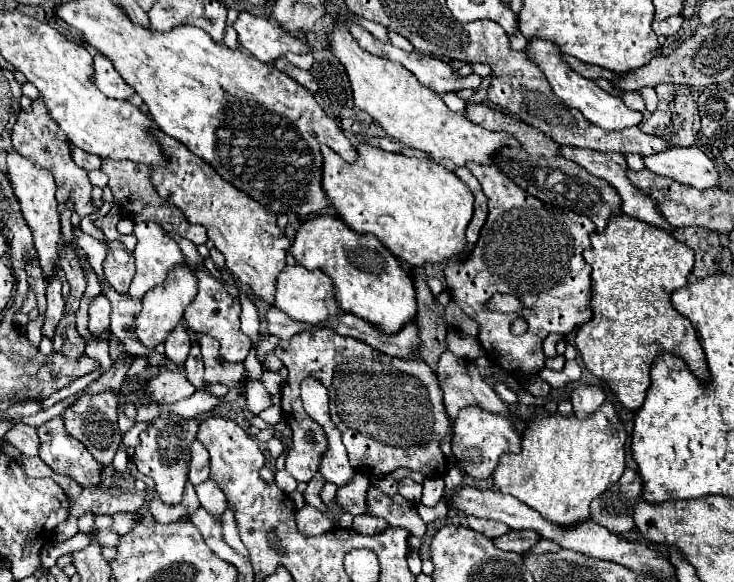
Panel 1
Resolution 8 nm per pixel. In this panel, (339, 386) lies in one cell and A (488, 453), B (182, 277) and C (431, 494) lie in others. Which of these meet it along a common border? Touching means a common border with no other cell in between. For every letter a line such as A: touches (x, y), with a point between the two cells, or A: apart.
A: touches (452, 428)
B: apart
C: touches (434, 478)

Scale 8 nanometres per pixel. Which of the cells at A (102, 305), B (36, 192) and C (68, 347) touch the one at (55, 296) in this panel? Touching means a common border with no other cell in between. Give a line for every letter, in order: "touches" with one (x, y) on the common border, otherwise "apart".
A: apart
B: touches (52, 275)
C: touches (58, 324)

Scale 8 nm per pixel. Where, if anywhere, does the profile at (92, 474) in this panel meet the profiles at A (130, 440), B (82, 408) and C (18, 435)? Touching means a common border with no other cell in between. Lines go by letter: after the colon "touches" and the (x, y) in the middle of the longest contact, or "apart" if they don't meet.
A: apart
B: touches (80, 441)
C: touches (38, 441)

